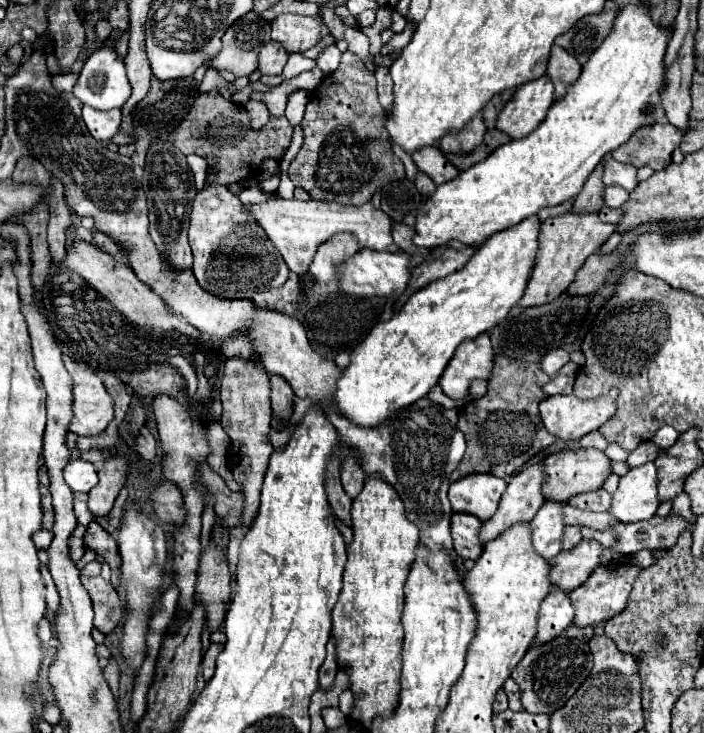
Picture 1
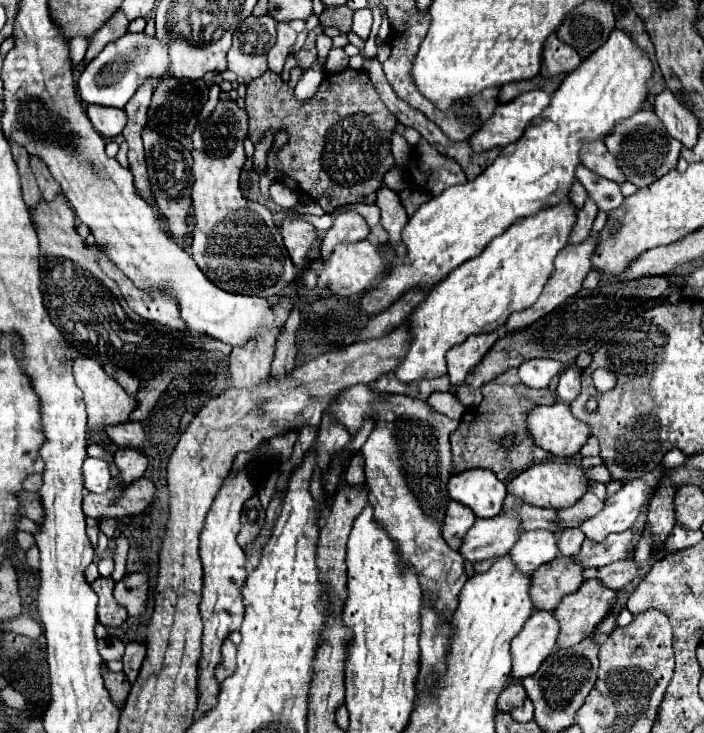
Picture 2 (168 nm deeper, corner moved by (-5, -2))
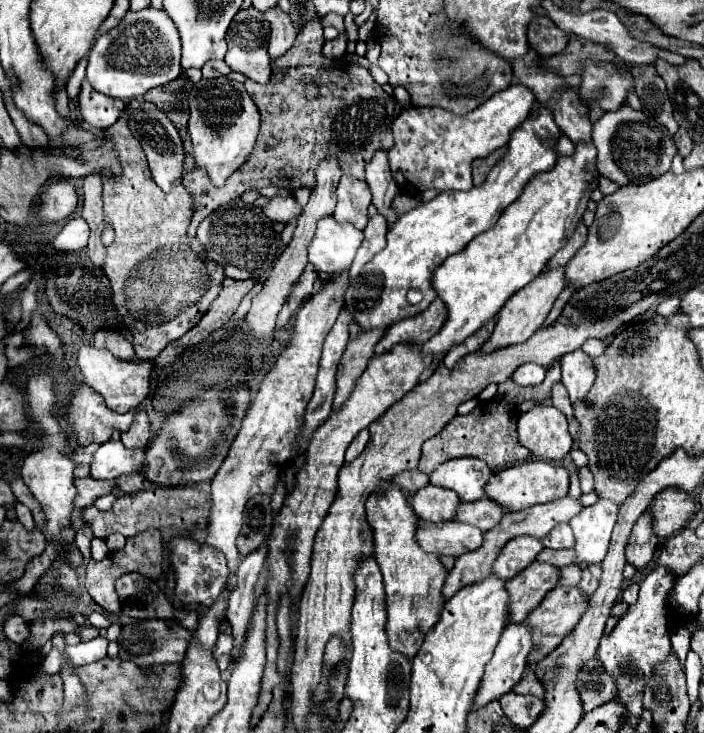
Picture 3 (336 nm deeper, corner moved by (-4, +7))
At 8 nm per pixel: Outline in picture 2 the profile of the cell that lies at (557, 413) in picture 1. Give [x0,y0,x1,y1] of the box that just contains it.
[527,403,591,457]

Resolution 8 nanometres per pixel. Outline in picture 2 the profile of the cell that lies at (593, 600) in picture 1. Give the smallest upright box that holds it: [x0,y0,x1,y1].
[553,579,619,649]

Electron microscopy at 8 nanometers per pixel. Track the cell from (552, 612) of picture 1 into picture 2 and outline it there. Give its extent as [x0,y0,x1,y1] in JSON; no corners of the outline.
[511,611,559,681]

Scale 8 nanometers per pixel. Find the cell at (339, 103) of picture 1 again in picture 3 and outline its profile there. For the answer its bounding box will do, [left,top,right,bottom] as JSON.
[182,18,396,238]

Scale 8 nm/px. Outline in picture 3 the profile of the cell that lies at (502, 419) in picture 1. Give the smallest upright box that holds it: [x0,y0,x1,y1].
[418,362,560,474]

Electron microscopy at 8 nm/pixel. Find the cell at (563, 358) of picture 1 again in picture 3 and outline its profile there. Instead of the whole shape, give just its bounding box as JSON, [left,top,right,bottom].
[514,364,546,386]

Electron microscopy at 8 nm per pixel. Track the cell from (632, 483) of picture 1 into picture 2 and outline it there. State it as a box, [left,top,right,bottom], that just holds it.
[579,471,657,543]

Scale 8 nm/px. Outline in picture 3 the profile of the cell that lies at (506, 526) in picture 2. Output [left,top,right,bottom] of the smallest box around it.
[416,520,482,556]

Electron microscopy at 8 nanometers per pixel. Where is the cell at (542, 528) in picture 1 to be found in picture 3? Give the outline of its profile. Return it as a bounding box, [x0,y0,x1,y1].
[492,536,544,580]

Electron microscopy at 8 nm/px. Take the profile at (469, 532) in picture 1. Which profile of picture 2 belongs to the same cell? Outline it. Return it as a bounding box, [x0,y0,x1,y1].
[443,501,475,549]

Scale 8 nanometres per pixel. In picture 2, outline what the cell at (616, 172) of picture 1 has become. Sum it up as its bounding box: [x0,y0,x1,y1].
[581,141,625,183]

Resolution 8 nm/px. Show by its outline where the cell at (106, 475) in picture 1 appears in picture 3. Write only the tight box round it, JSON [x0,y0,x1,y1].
[122,410,150,450]

